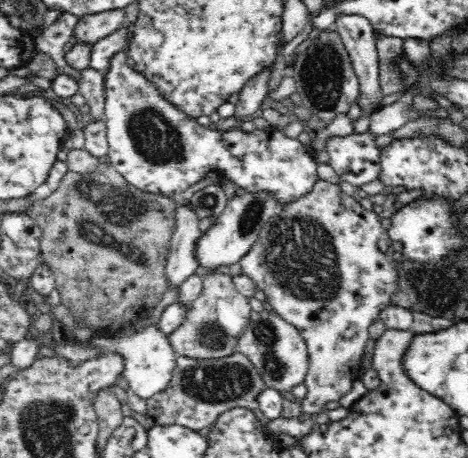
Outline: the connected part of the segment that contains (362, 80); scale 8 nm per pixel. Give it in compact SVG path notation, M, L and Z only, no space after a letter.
M344 14L338 16L334 24L335 30L341 36L342 42L345 44L349 52L351 63L356 73L358 83L360 84L360 94L356 98L356 105L360 106L362 117L369 117L379 111L384 102L384 97L388 91L384 90L380 81L380 56L378 56L377 40L375 28L370 20L358 14Z

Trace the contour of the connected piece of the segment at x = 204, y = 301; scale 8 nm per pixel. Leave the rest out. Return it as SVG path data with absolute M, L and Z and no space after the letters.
M211 271L210 275L206 275L203 278L202 294L194 300L192 308L187 311L184 322L182 322L168 339L174 352L185 357L195 359L219 359L227 357L236 353L238 338L242 338L242 332L244 332L250 322L252 311L249 300L236 290L232 278L228 275Z

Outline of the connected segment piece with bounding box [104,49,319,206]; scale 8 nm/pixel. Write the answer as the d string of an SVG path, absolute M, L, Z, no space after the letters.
M117 50L110 61L105 77L105 124L109 152L105 159L124 177L124 180L142 192L161 194L174 198L175 194L186 192L188 188L202 182L210 173L216 174L217 184L232 182L254 194L271 194L280 205L290 204L298 198L304 198L314 184L318 182L318 164L312 149L301 144L298 139L288 138L282 131L252 130L245 132L241 128L232 128L224 132L197 124L196 120L186 117L176 106L166 99L158 97L158 91L152 83L126 65L127 51Z

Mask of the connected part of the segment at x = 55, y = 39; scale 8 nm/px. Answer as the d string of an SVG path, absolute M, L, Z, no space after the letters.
M60 13L53 24L45 28L41 32L41 35L34 39L35 52L49 54L58 65L58 73L68 74L68 76L72 77L78 86L80 86L83 76L81 76L80 71L70 68L66 62L64 62L66 53L63 50L64 44L72 38L73 28L78 21L79 17L75 17L70 13Z

